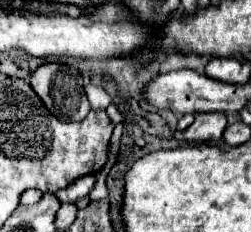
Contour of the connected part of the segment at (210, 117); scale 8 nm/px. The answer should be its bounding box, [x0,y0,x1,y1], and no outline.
[175,113,227,143]

